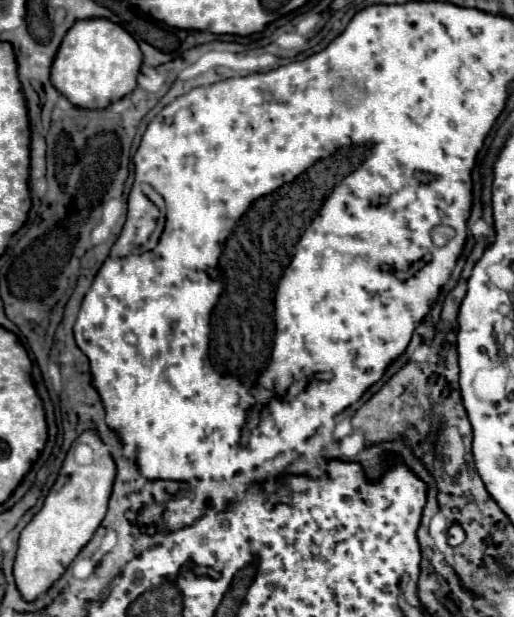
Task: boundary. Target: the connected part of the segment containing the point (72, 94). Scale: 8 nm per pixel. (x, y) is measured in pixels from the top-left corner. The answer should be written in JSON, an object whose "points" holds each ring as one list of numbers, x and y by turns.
{"points":[[106,19,82,23,76,21,68,29,60,45,60,51,56,53,50,81,76,107,88,109,88,105,80,105,80,97,94,97,100,99,100,105,96,109,106,109,110,103,116,103,118,99,134,91,140,65,142,65,142,51,126,29]]}

